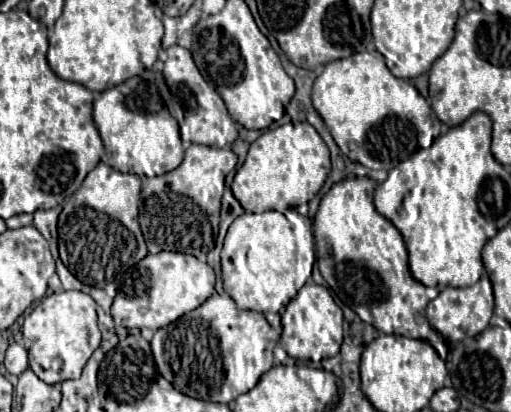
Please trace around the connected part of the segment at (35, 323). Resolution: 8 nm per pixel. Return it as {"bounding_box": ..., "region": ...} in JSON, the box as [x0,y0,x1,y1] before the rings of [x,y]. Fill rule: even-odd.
{"bounding_box":[23,290,101,384],"region":[[[67,290],[67,292],[55,292],[45,296],[37,302],[37,306],[31,310],[31,314],[25,316],[23,322],[23,344],[29,352],[29,368],[47,384],[59,384],[65,380],[75,380],[81,376],[83,366],[95,352],[95,348],[101,342],[101,330],[97,326],[97,304],[91,300],[91,296],[79,292],[79,290]]]}

